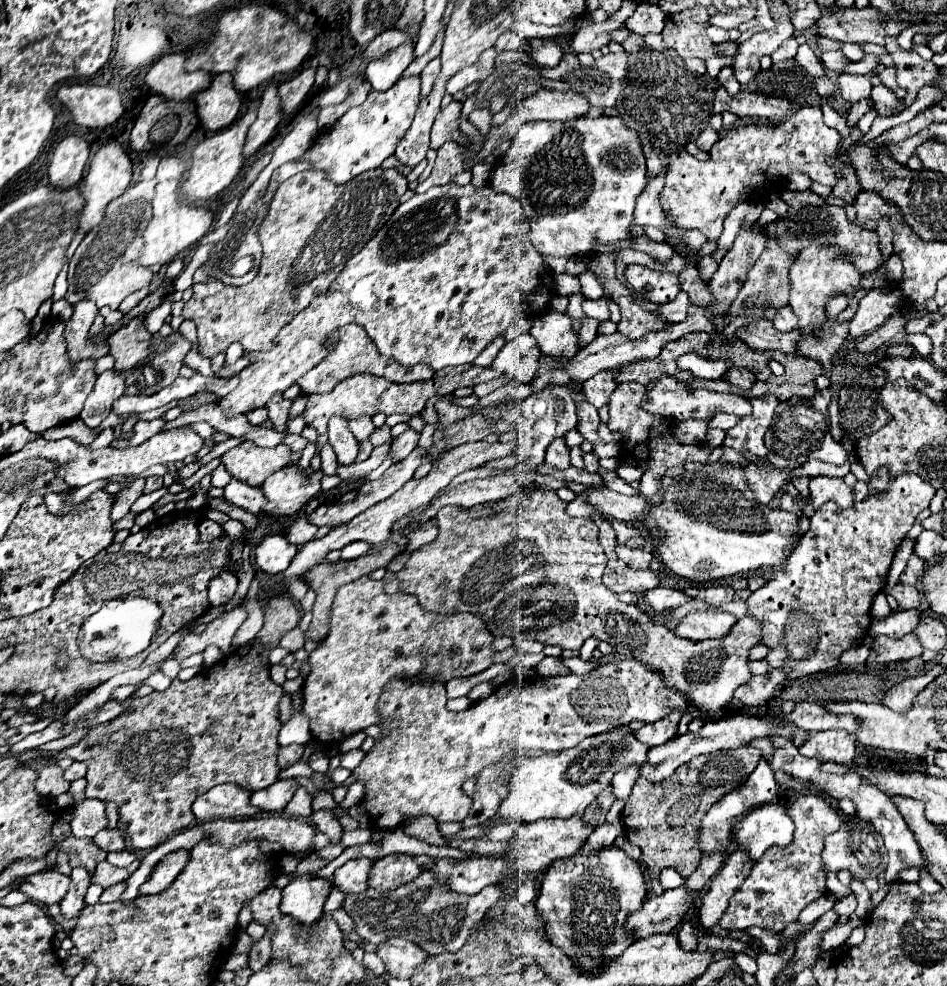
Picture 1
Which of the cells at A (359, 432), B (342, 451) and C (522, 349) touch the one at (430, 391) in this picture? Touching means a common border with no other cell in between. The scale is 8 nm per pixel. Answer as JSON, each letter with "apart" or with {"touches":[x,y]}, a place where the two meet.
{"A":{"touches":[359,416]},"B":{"touches":[333,416]},"C":{"touches":[496,369]}}

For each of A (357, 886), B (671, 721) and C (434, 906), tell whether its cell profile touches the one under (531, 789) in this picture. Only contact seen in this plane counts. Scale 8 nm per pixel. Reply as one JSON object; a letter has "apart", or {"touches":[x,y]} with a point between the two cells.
{"A":"apart","B":{"touches":[639,740]},"C":"apart"}

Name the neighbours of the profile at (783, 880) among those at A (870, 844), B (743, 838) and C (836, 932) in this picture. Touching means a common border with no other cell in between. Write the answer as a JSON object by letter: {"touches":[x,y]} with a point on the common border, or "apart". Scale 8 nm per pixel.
{"A":{"touches":[823,844]},"B":{"touches":[792,835]},"C":"apart"}

